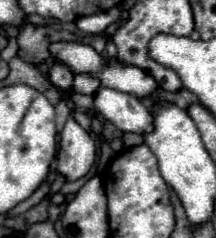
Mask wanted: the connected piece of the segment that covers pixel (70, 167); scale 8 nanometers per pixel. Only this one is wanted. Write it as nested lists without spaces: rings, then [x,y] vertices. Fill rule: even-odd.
[[[68,118],[60,134],[60,152],[58,152],[58,172],[68,178],[68,182],[86,176],[96,158],[96,144],[92,136],[74,120]]]

